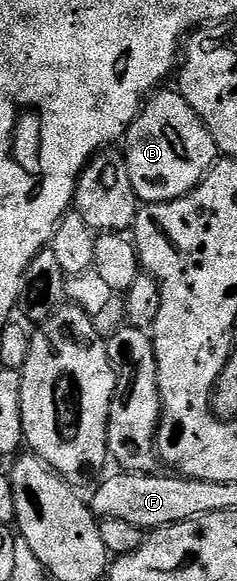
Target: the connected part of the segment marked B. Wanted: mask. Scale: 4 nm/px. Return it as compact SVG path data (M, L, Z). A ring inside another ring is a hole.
M179 90L155 92L141 107L136 119L128 126L128 134L122 143L122 154L126 161L126 169L130 169L130 185L134 185L134 193L141 204L165 203L174 201L196 188L208 170L218 161L216 142L208 126L201 121L198 113L180 96Z

